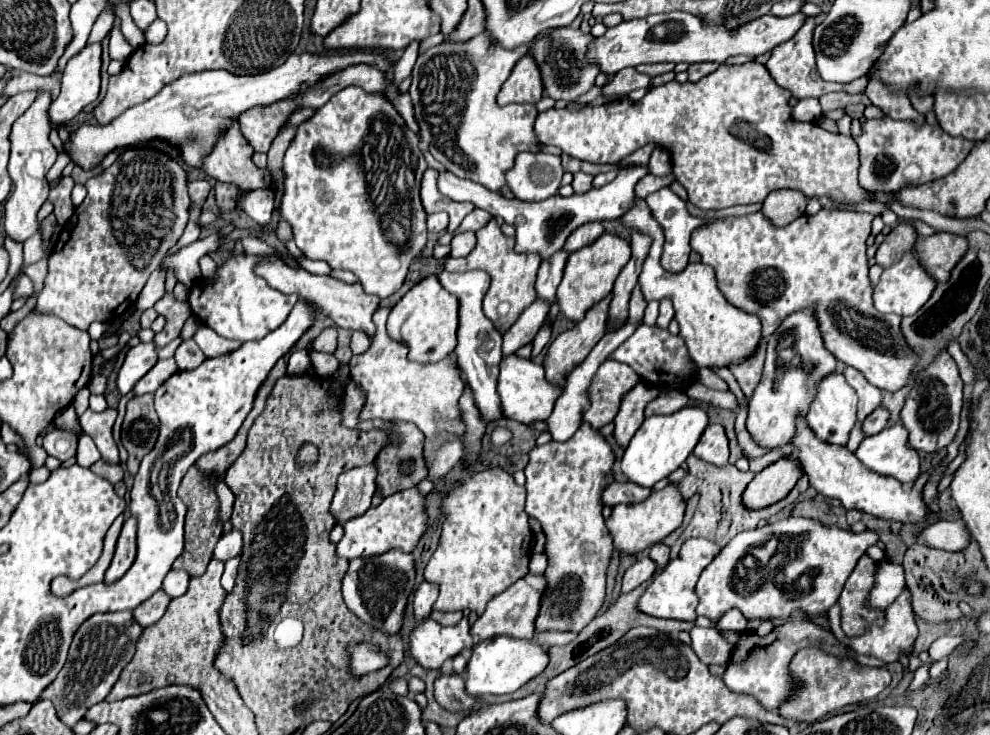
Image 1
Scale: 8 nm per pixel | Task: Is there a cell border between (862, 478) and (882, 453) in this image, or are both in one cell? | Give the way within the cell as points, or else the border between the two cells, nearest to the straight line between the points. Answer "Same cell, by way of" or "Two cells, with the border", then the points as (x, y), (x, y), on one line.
Two cells, with the border (853, 452), (858, 461), (870, 471), (897, 479), (905, 485), (913, 485), (921, 473)

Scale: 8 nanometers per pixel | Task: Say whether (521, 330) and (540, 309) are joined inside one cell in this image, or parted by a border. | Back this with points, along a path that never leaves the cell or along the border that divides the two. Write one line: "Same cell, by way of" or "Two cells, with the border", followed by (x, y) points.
Same cell, by way of (532, 319)

